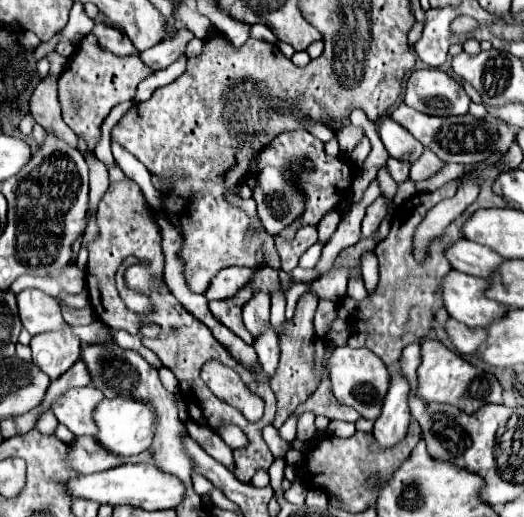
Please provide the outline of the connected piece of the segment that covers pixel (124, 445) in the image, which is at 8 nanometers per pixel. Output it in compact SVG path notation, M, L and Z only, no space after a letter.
M117 397L117 399L103 399L95 413L93 419L99 427L97 433L97 441L113 451L115 455L123 455L123 457L131 457L137 455L145 449L151 447L151 441L155 437L155 423L157 423L157 413L155 407L149 401L137 401L137 399L125 399L125 397Z

